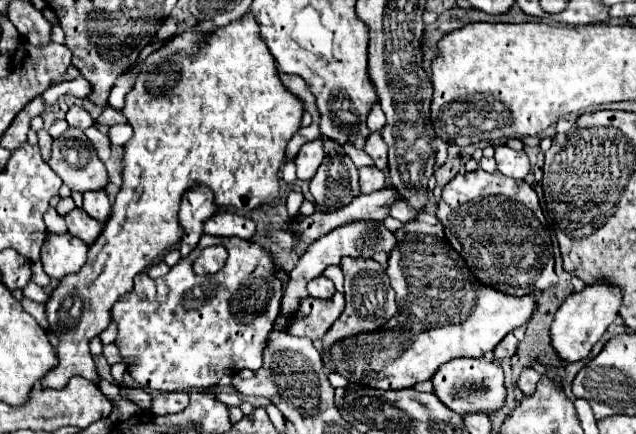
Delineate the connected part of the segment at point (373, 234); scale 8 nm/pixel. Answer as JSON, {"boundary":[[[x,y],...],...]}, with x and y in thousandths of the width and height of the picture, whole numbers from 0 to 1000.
{"boundary":[[[553,512],[531,521],[519,539],[500,548],[484,567],[484,576],[472,590],[465,618],[456,627],[456,645],[447,664],[447,687],[443,687],[443,710],[437,724],[437,737],[431,742],[431,756],[425,765],[450,765],[450,747],[456,747],[456,728],[469,714],[469,691],[481,682],[481,654],[503,636],[519,608],[535,608],[538,590],[569,590],[569,594],[585,594],[588,581],[613,581],[619,571],[619,539],[601,521],[601,512]]]}

